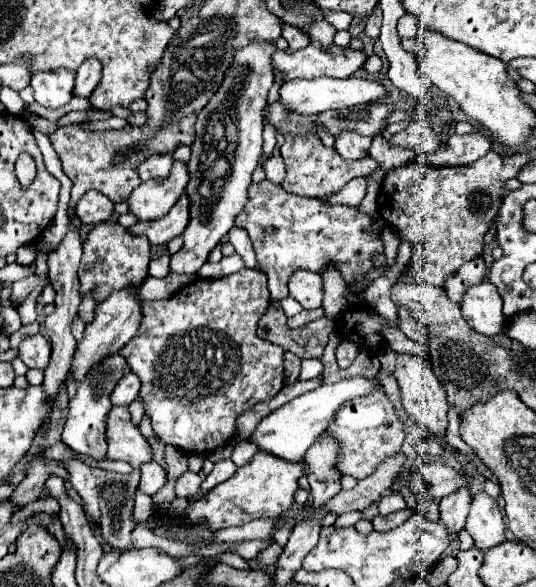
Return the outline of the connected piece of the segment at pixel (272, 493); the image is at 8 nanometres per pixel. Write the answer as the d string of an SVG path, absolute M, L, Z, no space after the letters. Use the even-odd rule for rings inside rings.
M258 451L246 465L224 483L218 483L204 499L196 501L184 511L188 521L206 519L212 529L224 529L230 525L244 525L260 517L280 517L294 505L294 495L300 489L298 479L308 475L306 463L284 463L274 455L264 455Z

